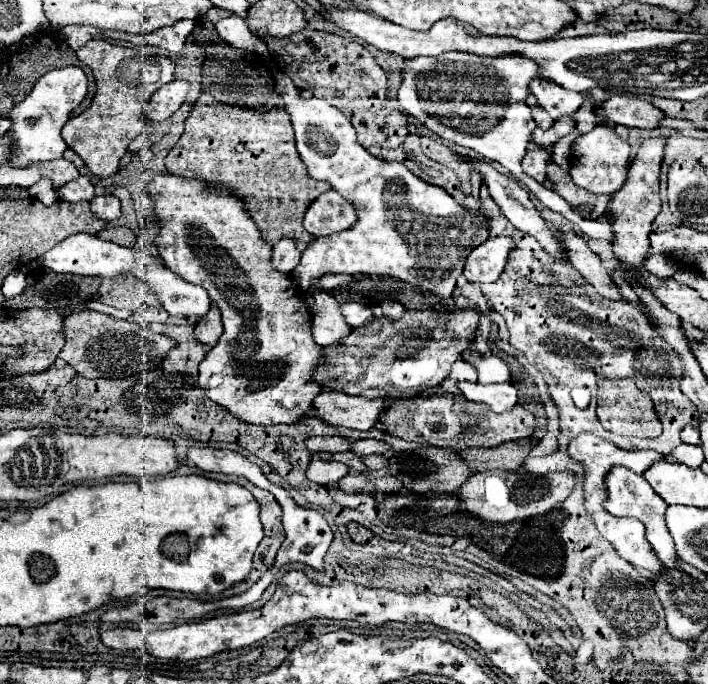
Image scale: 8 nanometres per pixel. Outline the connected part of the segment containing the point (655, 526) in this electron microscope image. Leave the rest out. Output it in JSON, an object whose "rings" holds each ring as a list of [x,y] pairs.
{"rings":[[[612,467],[612,471],[606,477],[606,487],[608,487],[608,501],[604,503],[604,507],[616,517],[620,517],[620,515],[622,517],[636,517],[638,521],[642,521],[644,527],[646,527],[646,539],[654,547],[660,561],[666,567],[674,567],[676,571],[678,569],[684,571],[682,565],[680,565],[680,557],[676,555],[676,545],[672,543],[672,535],[670,535],[670,531],[666,529],[666,523],[664,523],[664,513],[666,513],[668,505],[650,487],[650,483],[646,483],[646,479],[642,475],[636,475],[626,467]]]}

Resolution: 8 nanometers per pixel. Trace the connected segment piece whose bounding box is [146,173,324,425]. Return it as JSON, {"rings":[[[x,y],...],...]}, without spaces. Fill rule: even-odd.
{"rings":[[[172,173],[152,175],[146,193],[154,207],[158,225],[154,243],[164,265],[188,283],[204,287],[222,313],[224,333],[200,363],[200,387],[206,389],[214,403],[226,407],[246,423],[278,425],[302,419],[308,409],[312,409],[312,399],[322,391],[318,383],[312,383],[312,371],[316,371],[316,363],[324,359],[324,347],[320,349],[312,339],[312,315],[300,309],[304,293],[294,285],[290,275],[274,271],[270,247],[256,223],[252,223],[244,201],[236,193],[228,193],[226,187],[212,187],[204,179],[188,179]]]}

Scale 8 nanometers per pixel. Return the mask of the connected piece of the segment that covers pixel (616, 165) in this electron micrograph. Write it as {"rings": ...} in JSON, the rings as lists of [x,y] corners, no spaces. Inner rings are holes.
{"rings":[[[596,127],[590,133],[576,139],[572,147],[572,181],[576,187],[582,187],[594,195],[612,195],[616,193],[628,175],[628,163],[630,163],[630,145],[628,141],[622,141],[612,129]]]}

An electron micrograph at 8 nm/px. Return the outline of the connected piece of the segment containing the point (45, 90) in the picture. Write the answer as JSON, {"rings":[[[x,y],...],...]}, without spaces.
{"rings":[[[64,67],[48,71],[44,77],[38,79],[32,93],[18,105],[14,105],[10,117],[14,125],[10,127],[12,137],[16,139],[14,159],[10,161],[12,167],[24,167],[32,161],[52,161],[60,159],[62,153],[68,149],[64,139],[60,137],[60,129],[70,119],[72,109],[76,109],[88,93],[88,79],[80,67]]]}

